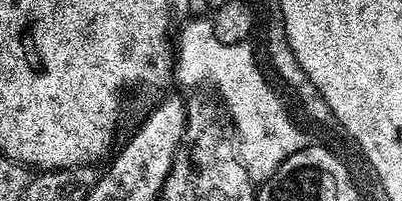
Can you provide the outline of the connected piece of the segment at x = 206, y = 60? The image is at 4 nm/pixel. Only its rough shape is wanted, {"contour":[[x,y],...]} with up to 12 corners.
{"contour":[[213,20],[175,35],[175,79],[211,83],[255,185],[295,153],[281,104],[248,42],[223,45]]}

